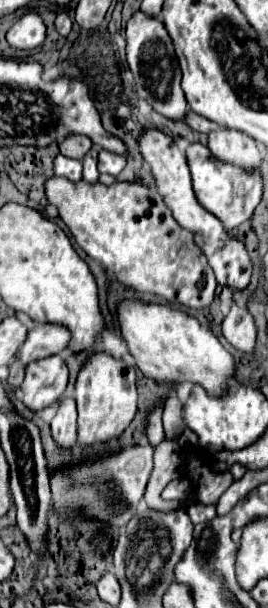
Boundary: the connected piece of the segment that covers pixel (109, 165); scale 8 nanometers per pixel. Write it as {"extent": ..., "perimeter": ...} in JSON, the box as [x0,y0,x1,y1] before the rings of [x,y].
{"extent":[98,151,126,175],"perimeter":[[[100,151],[98,155],[98,171],[100,173],[110,173],[110,175],[118,175],[126,165],[126,157],[122,155],[116,155],[116,153],[110,153],[110,151]]]}

